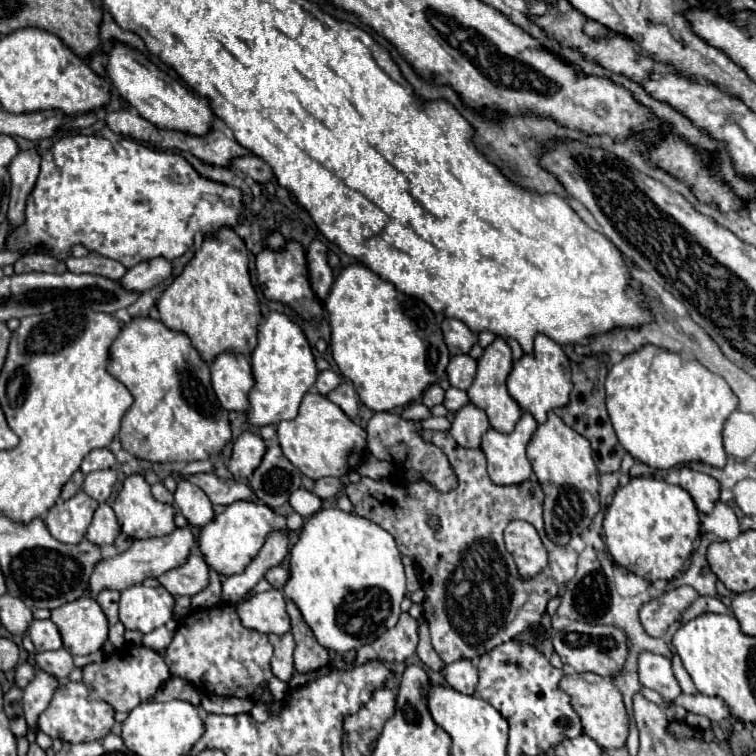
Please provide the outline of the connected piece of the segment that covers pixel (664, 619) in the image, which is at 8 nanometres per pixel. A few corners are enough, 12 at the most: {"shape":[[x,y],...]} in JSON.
{"shape":[[679,586],[645,602],[639,618],[649,636],[665,636],[667,628],[697,596]]}

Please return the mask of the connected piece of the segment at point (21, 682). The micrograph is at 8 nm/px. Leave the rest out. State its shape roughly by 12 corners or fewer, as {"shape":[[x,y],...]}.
{"shape":[[29,664],[15,668],[15,686],[25,688],[33,676],[35,668]]}

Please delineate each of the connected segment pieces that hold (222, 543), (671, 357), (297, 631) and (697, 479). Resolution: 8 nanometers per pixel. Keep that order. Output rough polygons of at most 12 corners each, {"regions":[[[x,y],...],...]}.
{"regions":[[[233,502],[197,538],[209,568],[241,574],[285,516]],[[641,346],[613,364],[607,412],[653,468],[725,466],[729,384]],[[289,600],[287,614],[295,636],[295,670],[315,672],[329,664],[299,608]],[[681,468],[681,486],[703,514],[719,500],[713,476]]]}

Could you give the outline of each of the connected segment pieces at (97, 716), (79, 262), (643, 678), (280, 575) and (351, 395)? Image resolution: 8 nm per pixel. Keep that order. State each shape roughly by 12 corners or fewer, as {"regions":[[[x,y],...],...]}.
{"regions":[[[83,682],[59,686],[37,728],[65,742],[107,736],[115,710]],[[87,254],[71,256],[73,274],[97,274],[119,280],[127,272],[121,262]],[[639,654],[641,686],[667,702],[681,694],[671,658]],[[281,566],[267,570],[265,580],[275,588],[285,584],[289,572]],[[349,382],[327,394],[349,418],[357,416],[359,400]]]}

